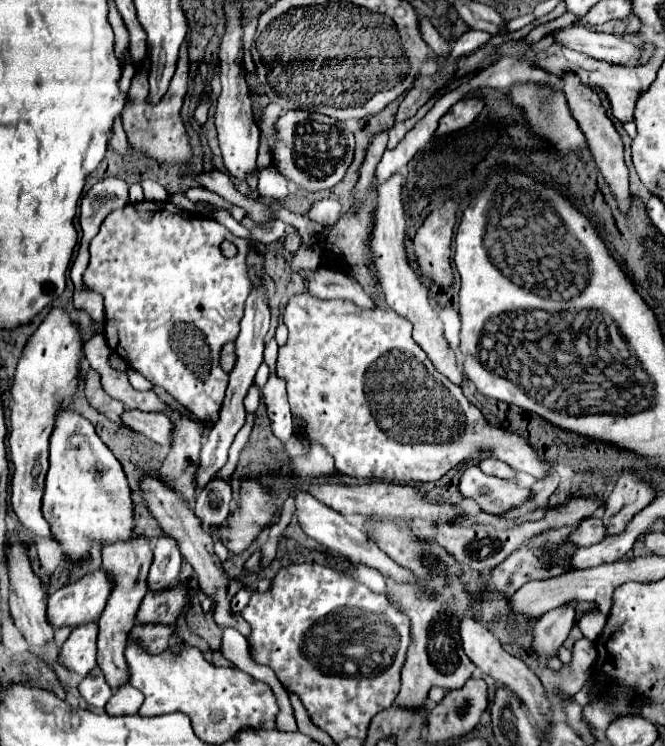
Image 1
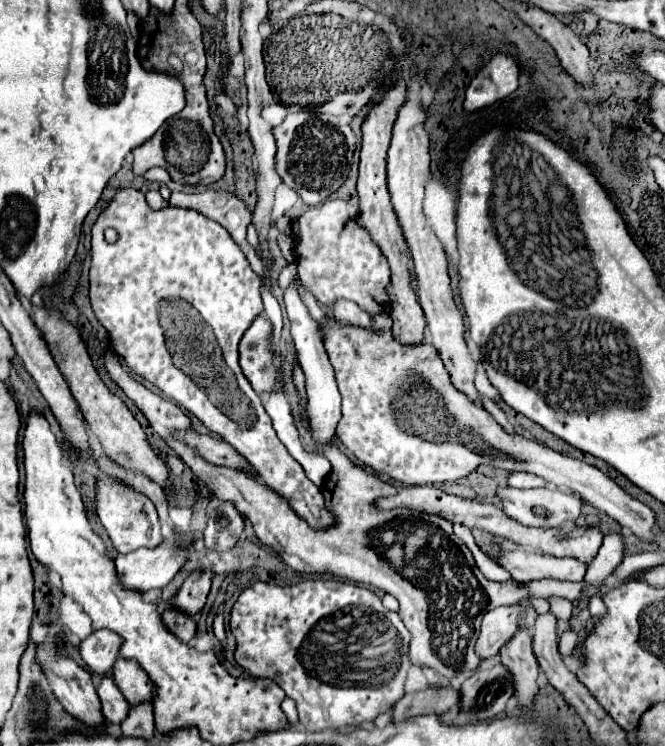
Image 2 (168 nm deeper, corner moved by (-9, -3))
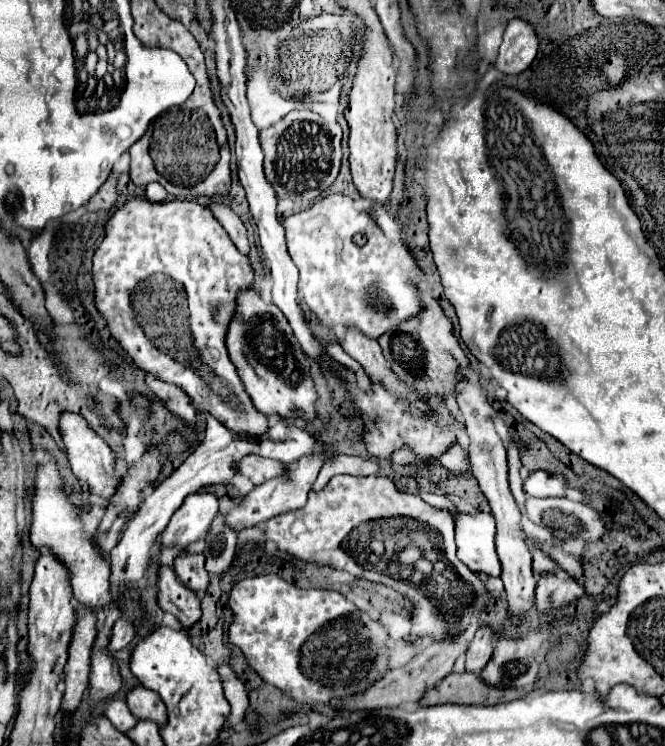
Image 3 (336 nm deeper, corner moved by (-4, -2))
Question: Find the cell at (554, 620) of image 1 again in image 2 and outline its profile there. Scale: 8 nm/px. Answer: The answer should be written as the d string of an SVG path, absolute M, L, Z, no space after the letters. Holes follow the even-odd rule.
M608 532L604 536L604 542L602 542L600 550L598 550L598 556L592 560L592 564L588 566L588 572L582 580L586 584L586 588L578 596L578 612L584 610L590 602L590 598L592 598L592 594L596 594L604 586L606 578L622 562L622 556L624 556L622 536L616 534L616 532Z

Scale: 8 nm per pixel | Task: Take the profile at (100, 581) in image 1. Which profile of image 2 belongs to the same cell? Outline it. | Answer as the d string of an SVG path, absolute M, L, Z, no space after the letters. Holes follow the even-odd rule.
M172 538L170 544L162 542L160 546L148 550L136 550L130 554L120 554L116 558L116 574L120 584L128 590L146 592L152 588L164 588L188 560L188 550L178 548Z

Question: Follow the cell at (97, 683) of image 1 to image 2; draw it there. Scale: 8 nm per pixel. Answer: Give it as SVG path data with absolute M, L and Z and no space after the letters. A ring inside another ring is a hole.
M104 676L96 688L100 704L102 704L102 714L108 722L112 724L120 724L124 714L128 712L128 702L122 698L118 686L114 684L114 680L110 676Z

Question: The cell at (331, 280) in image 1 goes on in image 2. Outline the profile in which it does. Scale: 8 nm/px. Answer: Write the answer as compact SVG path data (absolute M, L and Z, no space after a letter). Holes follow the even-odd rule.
M336 300L332 304L332 312L334 312L334 318L338 322L342 322L342 324L354 324L354 326L364 326L364 328L374 328L374 330L390 328L392 326L390 316L386 316L386 314L370 316L368 312L364 312L352 300Z

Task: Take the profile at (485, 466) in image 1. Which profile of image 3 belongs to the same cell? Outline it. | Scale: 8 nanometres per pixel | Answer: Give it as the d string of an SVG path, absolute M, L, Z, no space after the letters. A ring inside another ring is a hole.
M535 471L525 481L525 493L531 497L565 497L567 491L567 477L565 475L551 475L547 471Z

